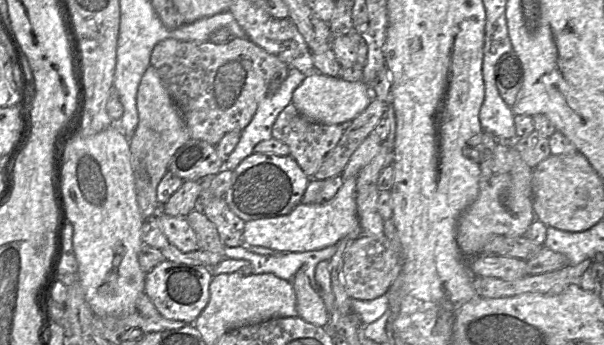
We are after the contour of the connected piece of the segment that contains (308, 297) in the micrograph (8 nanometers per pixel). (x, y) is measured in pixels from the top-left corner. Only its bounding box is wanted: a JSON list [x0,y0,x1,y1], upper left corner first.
[289,271,329,327]

